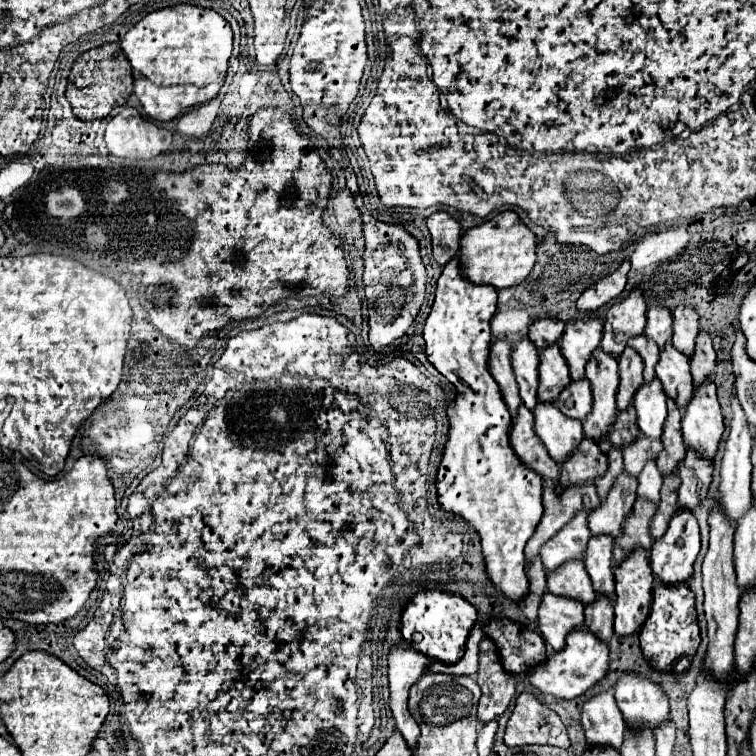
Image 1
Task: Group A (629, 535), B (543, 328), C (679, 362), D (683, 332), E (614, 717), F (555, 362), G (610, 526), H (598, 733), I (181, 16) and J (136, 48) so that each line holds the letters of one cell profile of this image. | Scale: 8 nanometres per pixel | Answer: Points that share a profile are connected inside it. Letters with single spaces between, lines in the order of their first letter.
A
B
C
D
E H
F
G
I J

